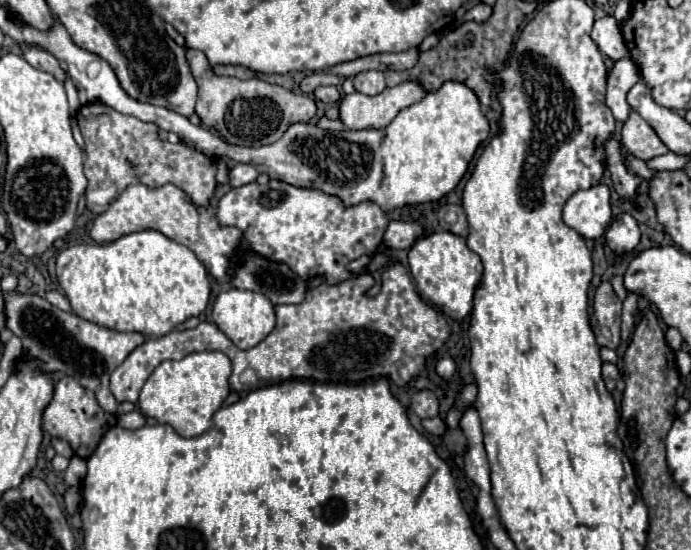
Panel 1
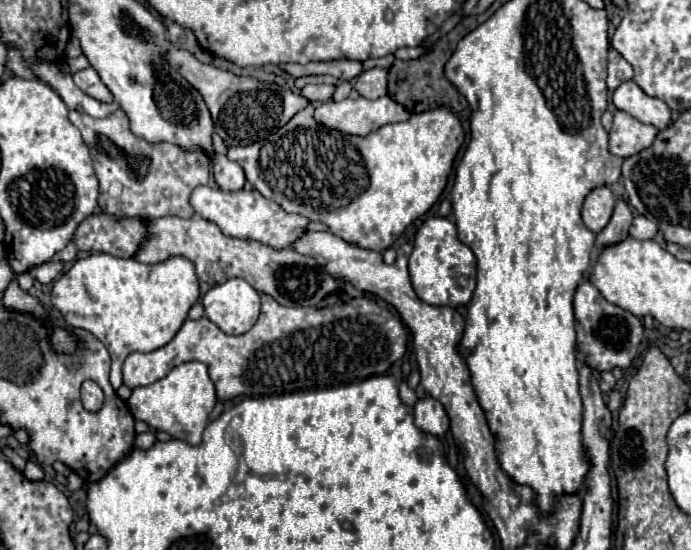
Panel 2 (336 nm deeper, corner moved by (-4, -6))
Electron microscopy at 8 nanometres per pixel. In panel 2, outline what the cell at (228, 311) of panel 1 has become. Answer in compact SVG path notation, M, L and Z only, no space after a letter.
M242 278L214 286L202 304L206 316L226 334L246 334L260 316L260 294Z

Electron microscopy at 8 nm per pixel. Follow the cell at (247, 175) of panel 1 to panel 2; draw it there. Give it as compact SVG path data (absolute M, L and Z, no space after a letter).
M224 154L212 156L214 166L214 180L222 190L240 190L246 182L246 174L240 164L234 164Z

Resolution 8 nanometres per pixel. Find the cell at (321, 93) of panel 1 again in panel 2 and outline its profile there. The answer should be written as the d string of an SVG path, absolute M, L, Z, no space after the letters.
M328 84L306 86L306 88L300 90L300 94L304 98L308 98L310 102L328 102L332 98L332 92L334 92L334 86L328 86Z

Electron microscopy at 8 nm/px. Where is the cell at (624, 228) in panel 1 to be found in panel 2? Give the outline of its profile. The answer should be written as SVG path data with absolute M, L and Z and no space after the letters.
M636 216L630 226L630 236L636 240L650 240L656 236L656 232L658 232L658 226L644 216Z

